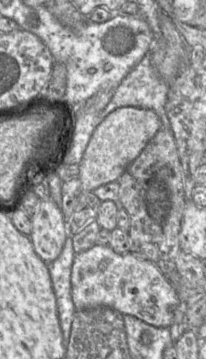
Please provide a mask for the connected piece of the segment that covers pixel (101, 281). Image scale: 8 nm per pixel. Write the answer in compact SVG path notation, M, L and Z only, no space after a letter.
M98 244L75 255L71 271L71 293L77 310L109 307L155 327L169 327L180 303L177 291L154 263L132 253L116 254L110 246Z

